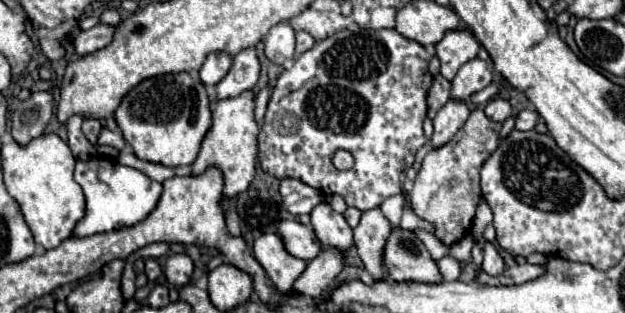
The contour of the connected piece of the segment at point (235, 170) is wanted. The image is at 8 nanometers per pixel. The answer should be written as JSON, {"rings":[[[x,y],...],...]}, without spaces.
{"rings":[[[243,91],[235,99],[221,99],[215,103],[213,109],[213,127],[205,135],[201,143],[201,151],[193,163],[191,173],[201,173],[209,165],[215,165],[223,171],[225,177],[225,199],[231,199],[239,195],[241,191],[247,191],[253,177],[255,177],[255,165],[257,165],[257,135],[259,125],[255,121],[255,93]]]}

